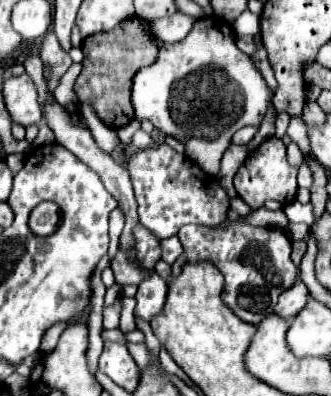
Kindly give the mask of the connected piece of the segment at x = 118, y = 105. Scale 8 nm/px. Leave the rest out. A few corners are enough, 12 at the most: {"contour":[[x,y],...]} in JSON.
{"contour":[[124,20],[82,44],[74,84],[114,130],[134,118],[132,78],[158,46],[150,24]]}

